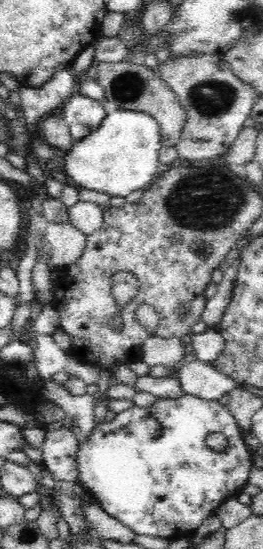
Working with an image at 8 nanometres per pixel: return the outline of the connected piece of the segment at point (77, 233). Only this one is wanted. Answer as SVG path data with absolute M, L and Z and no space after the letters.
M49 223L45 231L46 242L52 252L50 262L59 269L64 270L83 256L87 236L71 223Z

